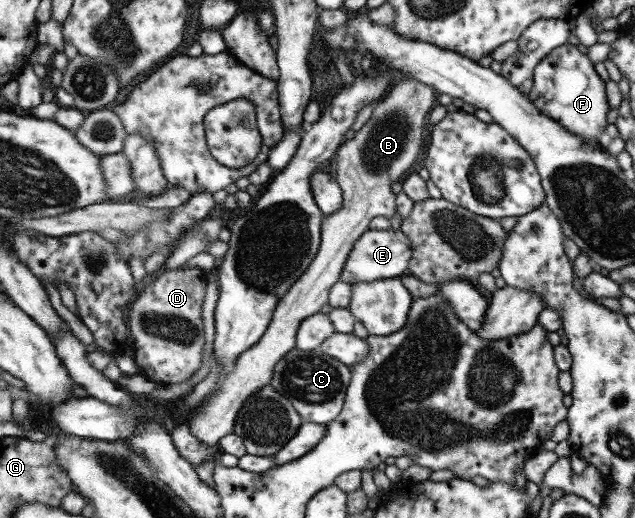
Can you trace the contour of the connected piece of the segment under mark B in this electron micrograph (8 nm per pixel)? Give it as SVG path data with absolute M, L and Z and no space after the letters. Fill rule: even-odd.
M403 77L385 92L380 101L372 104L370 117L355 131L354 137L343 141L335 151L334 179L341 191L341 206L323 217L320 224L320 243L313 260L303 271L303 275L279 298L270 323L260 339L235 359L217 394L208 397L206 406L200 408L200 412L192 417L187 426L188 433L198 439L198 443L212 449L208 460L194 468L198 479L210 488L214 486L212 471L220 454L218 441L232 433L236 412L244 399L269 384L276 362L295 347L295 333L299 323L318 313L322 305L327 303L328 291L339 280L346 256L358 237L369 229L373 217L380 216L389 220L394 215L395 194L390 190L390 184L400 182L411 171L412 163L422 151L424 119L426 113L437 104L437 94L429 85Z

